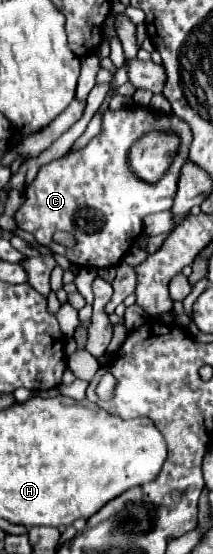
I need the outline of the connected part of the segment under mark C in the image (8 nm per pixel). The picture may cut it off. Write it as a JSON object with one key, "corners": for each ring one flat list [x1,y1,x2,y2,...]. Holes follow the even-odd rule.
{"corners":[[136,105,120,111,108,109,104,113,102,133,84,149,66,153,64,157,40,167,36,179,24,191,24,203,16,213,16,223,20,229,32,233,36,243,50,245,76,267,114,267,142,233,144,217,172,207,178,173,188,159,190,141,190,127,176,115,156,115,156,111],[162,127,174,127,172,131,180,137,180,149,178,155,174,155,174,163,170,163,170,171,162,175,160,183,146,183,130,171,128,153,146,131,158,131],[56,231,74,235,76,245,64,247,54,243,50,237]]}

